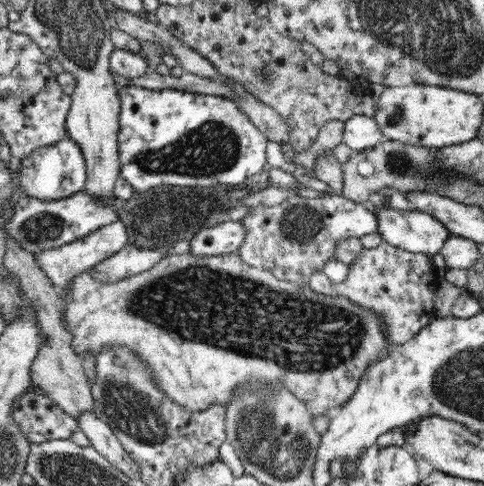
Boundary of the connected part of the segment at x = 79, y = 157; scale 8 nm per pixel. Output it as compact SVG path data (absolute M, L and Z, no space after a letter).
M66 135L63 140L51 146L41 146L33 150L33 154L29 154L27 158L21 159L18 185L22 194L44 201L52 201L83 191L86 179L87 170L83 153L76 146L75 141Z

